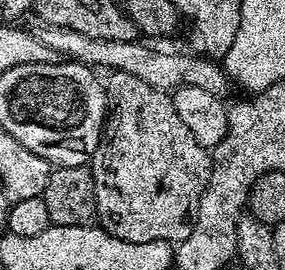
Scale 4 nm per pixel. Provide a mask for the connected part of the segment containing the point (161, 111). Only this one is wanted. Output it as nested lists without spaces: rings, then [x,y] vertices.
[[[124,71],[114,72],[110,77],[112,78],[111,84],[108,82],[105,87],[109,110],[103,124],[103,138],[100,139],[99,148],[95,150],[95,156],[91,158],[89,164],[95,186],[95,213],[98,226],[102,227],[104,231],[108,231],[113,237],[125,241],[144,243],[145,241],[161,241],[163,239],[166,243],[178,245],[185,237],[189,237],[189,233],[193,233],[195,218],[199,216],[199,202],[205,193],[205,185],[209,181],[209,173],[211,172],[211,151],[201,146],[197,137],[193,137],[189,125],[185,125],[185,121],[181,121],[181,117],[177,117],[177,109],[168,92],[153,89],[153,85],[141,81],[141,77],[133,77]]]

